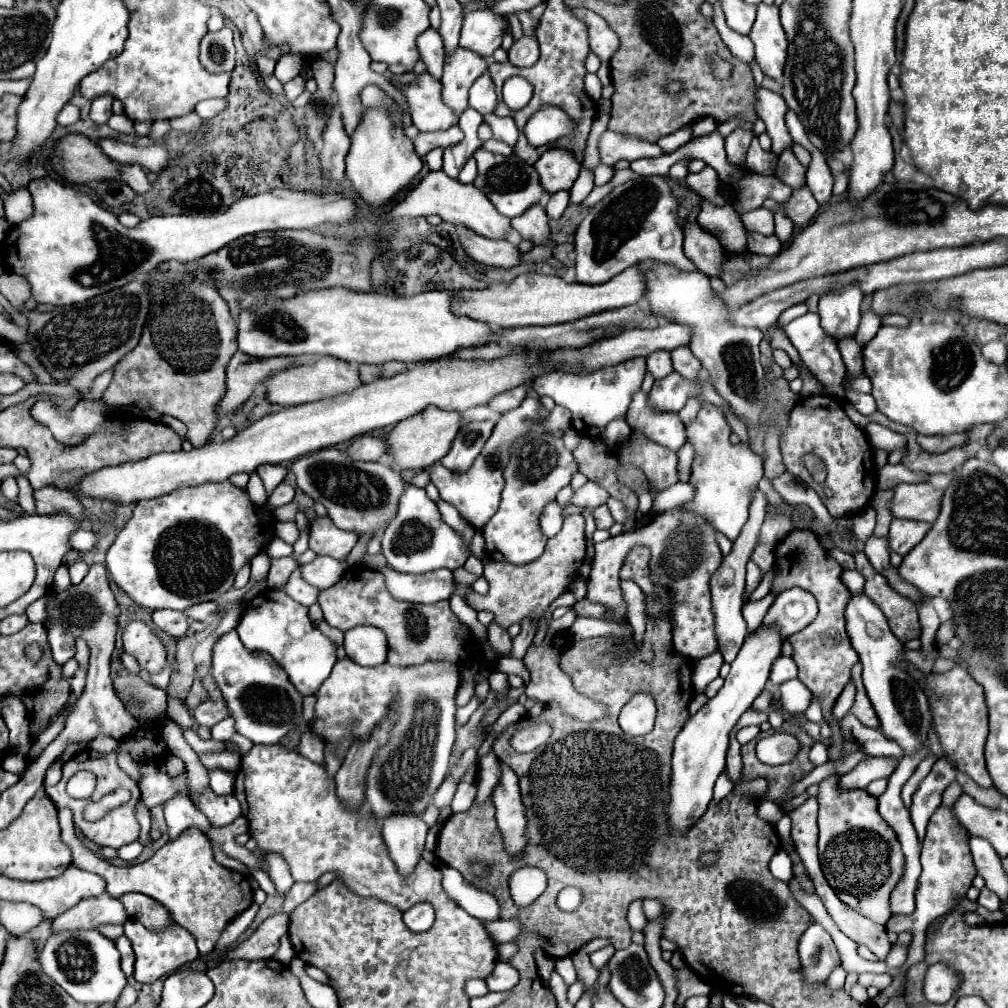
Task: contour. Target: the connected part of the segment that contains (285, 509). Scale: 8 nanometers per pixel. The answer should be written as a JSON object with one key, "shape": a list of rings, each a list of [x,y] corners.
{"shape":[[[290,501],[290,503],[274,509],[274,515],[276,515],[278,521],[294,521],[298,511],[300,511],[300,505],[296,501]]]}

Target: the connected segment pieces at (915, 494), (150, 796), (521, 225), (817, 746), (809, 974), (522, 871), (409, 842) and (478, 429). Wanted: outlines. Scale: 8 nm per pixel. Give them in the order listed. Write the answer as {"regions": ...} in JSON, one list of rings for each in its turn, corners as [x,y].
{"regions":[[[[900,483],[894,489],[890,511],[900,519],[916,519],[934,523],[940,513],[940,501],[944,491],[930,483]]],[[[140,763],[140,771],[142,771],[142,783],[140,783],[142,801],[148,809],[166,803],[176,795],[176,791],[188,793],[188,783],[184,773],[180,777],[170,777],[164,765],[156,767],[154,763]]],[[[534,205],[532,209],[528,209],[528,213],[522,213],[520,217],[512,219],[512,227],[520,233],[522,239],[532,241],[532,245],[554,245],[550,239],[548,217],[540,205]]],[[[814,743],[814,745],[810,747],[810,751],[808,751],[808,757],[810,757],[810,761],[812,761],[814,765],[822,765],[822,763],[828,761],[828,749],[826,749],[822,743]]],[[[818,923],[810,925],[808,931],[802,935],[798,953],[802,959],[802,973],[808,983],[826,981],[830,971],[840,963],[832,937]]],[[[520,867],[510,875],[510,897],[516,907],[528,907],[546,889],[546,875],[536,867]]],[[[392,813],[382,819],[382,837],[400,873],[408,875],[422,859],[428,825],[416,813]]],[[[472,421],[460,427],[456,439],[452,441],[450,451],[440,459],[440,463],[456,473],[464,473],[470,469],[484,443],[488,441],[494,429],[494,421]]]]}

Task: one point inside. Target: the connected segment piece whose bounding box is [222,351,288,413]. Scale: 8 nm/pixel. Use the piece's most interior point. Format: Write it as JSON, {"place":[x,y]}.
{"place":[243,374]}

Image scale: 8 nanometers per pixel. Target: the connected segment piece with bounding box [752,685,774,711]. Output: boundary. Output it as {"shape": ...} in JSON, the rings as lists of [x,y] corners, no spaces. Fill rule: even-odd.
{"shape":[[[768,685],[768,687],[764,687],[764,691],[754,699],[752,705],[758,705],[758,711],[768,711],[772,699],[774,699],[774,689],[770,689],[770,685]]]}

